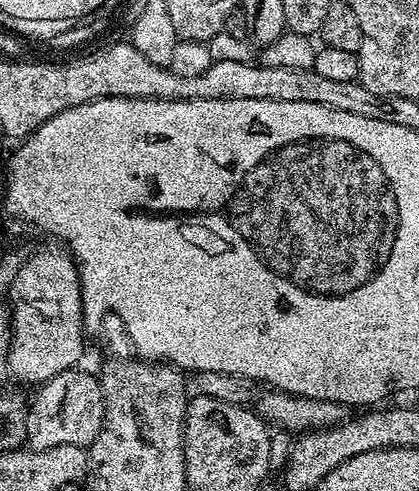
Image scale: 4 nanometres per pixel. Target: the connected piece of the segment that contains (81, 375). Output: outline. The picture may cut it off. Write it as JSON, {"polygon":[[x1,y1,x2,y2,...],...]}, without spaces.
{"polygon":[[82,370,60,372,45,381,37,388,33,396,33,404,27,408,27,444,32,451,47,450,51,446,79,446,88,449,95,442,101,432,101,425,105,423,105,395,101,393,101,381,96,375]]}

